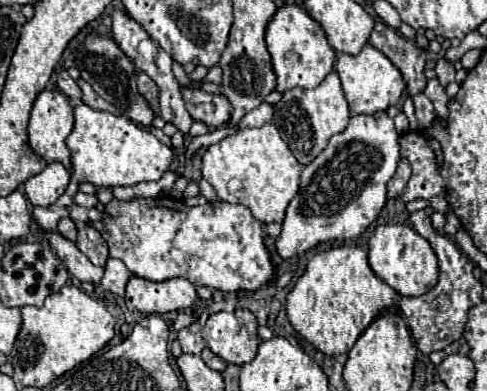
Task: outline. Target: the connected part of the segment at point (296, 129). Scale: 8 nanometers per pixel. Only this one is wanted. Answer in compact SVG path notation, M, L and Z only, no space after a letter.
M335 69L315 89L295 87L285 91L283 97L273 105L273 109L275 109L273 125L277 125L283 141L289 145L289 149L293 151L295 159L301 165L311 163L325 149L329 137L335 133L341 133L347 127L351 117L343 89L341 89L341 81Z

